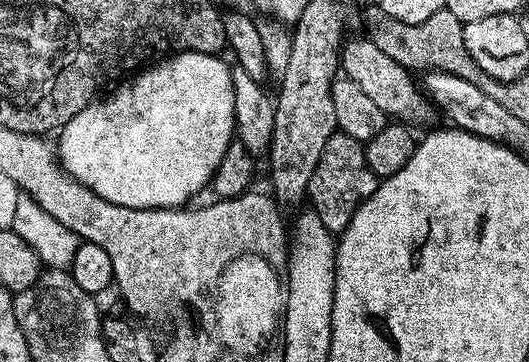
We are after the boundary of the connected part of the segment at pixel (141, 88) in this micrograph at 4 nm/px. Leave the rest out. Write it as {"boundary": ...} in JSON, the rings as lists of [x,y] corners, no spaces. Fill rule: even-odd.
{"boundary":[[[180,51],[171,54],[169,57],[159,58],[153,65],[139,70],[131,78],[135,78],[131,83],[126,83],[123,87],[116,88],[107,99],[102,97],[95,102],[89,103],[87,107],[80,109],[69,121],[62,124],[60,128],[60,134],[62,136],[58,139],[58,147],[56,146],[56,158],[62,170],[71,179],[75,179],[80,185],[87,187],[96,197],[100,197],[112,205],[127,207],[132,210],[148,210],[168,209],[169,207],[177,209],[189,204],[193,200],[190,198],[197,191],[202,191],[205,187],[207,190],[211,186],[216,169],[236,135],[234,130],[234,86],[232,85],[232,77],[230,76],[231,70],[231,64],[226,64],[222,60],[222,57],[209,55],[208,53],[200,53],[199,51]]]}

